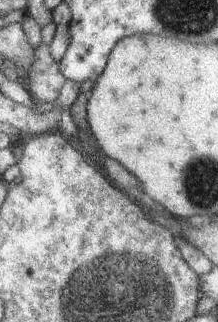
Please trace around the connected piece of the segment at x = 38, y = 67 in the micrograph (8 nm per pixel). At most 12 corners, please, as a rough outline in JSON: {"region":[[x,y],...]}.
{"region":[[41,42],[22,82],[37,104],[58,98],[66,79]]}

